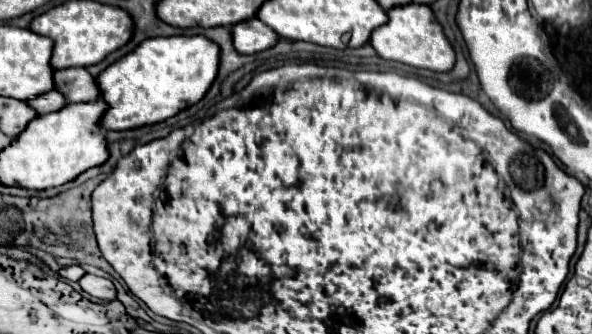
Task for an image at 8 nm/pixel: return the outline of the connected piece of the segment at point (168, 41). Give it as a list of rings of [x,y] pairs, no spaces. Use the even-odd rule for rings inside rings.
[[[202,35],[196,37],[156,37],[150,41],[144,41],[138,45],[132,53],[124,55],[120,61],[112,63],[108,69],[104,69],[96,77],[96,85],[100,87],[100,97],[106,101],[108,109],[104,111],[100,125],[104,129],[114,129],[114,131],[124,131],[124,129],[134,129],[142,125],[152,125],[158,121],[164,121],[178,111],[194,105],[204,97],[208,87],[212,85],[216,71],[218,71],[218,59],[220,59],[220,49],[216,43],[208,41]]]

